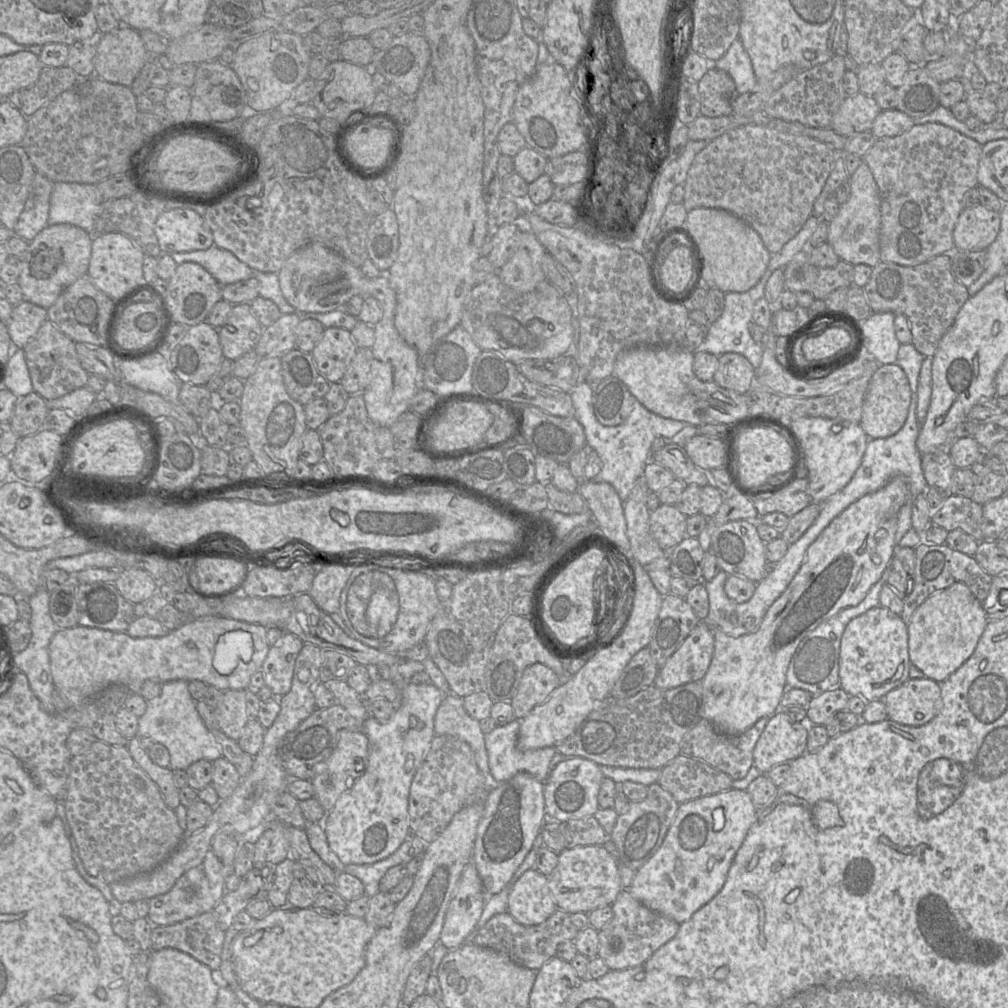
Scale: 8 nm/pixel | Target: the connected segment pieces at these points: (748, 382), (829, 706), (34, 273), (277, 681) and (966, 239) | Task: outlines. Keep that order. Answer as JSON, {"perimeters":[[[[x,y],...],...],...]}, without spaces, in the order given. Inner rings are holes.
{"perimeters":[[[[729,352],[718,357],[713,381],[725,389],[747,394],[754,385],[755,368],[739,353]]],[[[841,687],[812,697],[807,706],[807,717],[813,724],[824,723],[840,710],[847,710],[849,694]]],[[[70,224],[47,225],[29,242],[22,260],[22,271],[17,283],[24,298],[48,309],[62,291],[82,275],[87,274],[91,256],[93,234]]],[[[285,632],[278,643],[270,646],[262,664],[265,685],[275,697],[281,697],[291,689],[295,661],[304,642],[296,635]]],[[[979,202],[961,211],[953,230],[954,248],[959,251],[986,251],[999,231],[999,211]]]]}

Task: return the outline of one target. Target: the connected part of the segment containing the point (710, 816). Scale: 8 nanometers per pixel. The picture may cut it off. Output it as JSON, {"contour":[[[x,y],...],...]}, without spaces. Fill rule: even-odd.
{"contour":[[[728,789],[680,803],[666,836],[647,862],[640,867],[628,888],[629,893],[649,909],[681,924],[711,900],[723,887],[734,856],[757,816],[748,792]]]}

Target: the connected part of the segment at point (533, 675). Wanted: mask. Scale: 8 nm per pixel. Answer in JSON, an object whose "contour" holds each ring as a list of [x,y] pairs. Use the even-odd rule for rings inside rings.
{"contour":[[[534,663],[528,666],[522,674],[516,695],[510,701],[515,718],[525,717],[560,684],[561,679],[546,665]]]}

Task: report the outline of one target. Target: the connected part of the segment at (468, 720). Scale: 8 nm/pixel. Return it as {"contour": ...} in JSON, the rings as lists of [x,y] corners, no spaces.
{"contour":[[[446,694],[434,719],[435,735],[458,737],[471,747],[479,770],[489,775],[488,754],[485,747],[485,735],[481,731],[480,721],[466,712],[463,698]]]}

